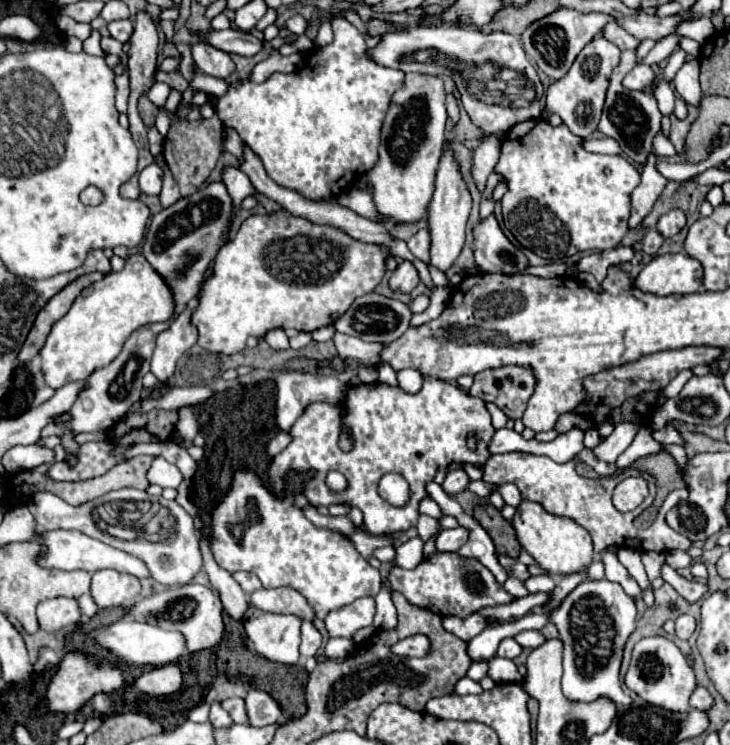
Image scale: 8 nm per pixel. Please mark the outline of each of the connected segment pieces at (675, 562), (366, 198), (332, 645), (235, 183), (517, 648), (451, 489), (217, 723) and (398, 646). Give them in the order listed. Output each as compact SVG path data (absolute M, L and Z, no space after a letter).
M677 549L668 552L666 555L666 561L669 566L677 570L690 566L692 558L686 551Z
M349 189L345 193L341 193L337 197L337 201L349 209L353 209L355 213L367 217L367 219L373 219L373 221L381 221L381 215L377 213L375 205L373 205L373 199L371 199L371 189Z
M329 639L329 643L325 645L323 655L329 659L337 659L337 657L347 657L353 649L353 641L351 639Z
M227 167L223 171L223 179L221 179L227 189L229 189L229 195L233 199L233 209L239 209L241 201L249 195L255 195L255 187L251 185L251 181L247 179L247 175L241 171L241 169L233 169L233 167Z
M505 639L501 645L499 645L499 651L497 651L497 657L507 657L507 659L515 659L519 653L523 651L523 647L515 641L515 639Z
M457 469L457 471L451 471L447 473L445 477L445 483L443 483L443 491L447 495L455 495L455 493L463 493L469 485L469 475L463 471L463 469Z
M211 703L211 717L209 717L209 721L211 721L213 727L227 727L227 725L233 723L229 713L219 703Z
M425 635L407 637L394 644L391 651L401 657L423 657L429 651L429 639Z

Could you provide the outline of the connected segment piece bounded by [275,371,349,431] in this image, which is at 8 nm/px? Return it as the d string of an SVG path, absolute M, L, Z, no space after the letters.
M279 371L275 377L277 383L277 429L289 431L291 425L305 413L311 403L331 403L339 407L347 397L347 383L335 379L335 375L313 375L313 373L299 373L299 371Z

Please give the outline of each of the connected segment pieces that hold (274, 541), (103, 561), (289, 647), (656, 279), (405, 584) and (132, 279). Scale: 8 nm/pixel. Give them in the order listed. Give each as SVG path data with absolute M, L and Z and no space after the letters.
M237 471L233 477L233 483L221 503L211 513L211 551L219 567L223 567L229 573L235 571L249 571L255 573L265 589L275 587L291 587L299 591L315 609L315 615L319 619L325 619L325 615L333 609L339 609L343 605L353 603L359 597L375 597L381 587L381 575L377 569L373 569L367 559L363 559L353 543L331 529L319 529L315 527L301 509L293 507L293 499L277 499L253 471Z
M45 531L41 533L41 541L43 545L47 547L47 551L41 555L39 563L43 567L53 567L53 569L63 569L63 571L75 571L75 569L85 569L89 573L95 573L99 569L115 569L115 571L121 571L121 573L127 573L127 575L133 575L137 579L145 579L145 577L151 577L147 565L135 557L135 555L129 555L125 551L119 551L107 543L101 543L101 541L95 541L79 531Z
M249 607L243 615L243 625L257 655L279 665L299 663L299 617L275 615Z
M675 253L675 255L659 255L649 261L643 271L635 277L635 287L643 293L653 295L687 295L701 291L703 267L697 259Z
M437 553L429 561L419 563L413 571L395 567L389 575L389 587L403 593L411 605L427 609L441 617L453 615L467 619L487 605L507 605L515 601L515 597L507 593L501 583L497 583L485 565L481 565L477 559L461 559L455 553Z
M141 253L131 255L123 271L111 271L101 281L85 287L75 299L73 307L53 323L51 333L39 351L41 375L53 389L61 389L73 381L83 381L91 371L109 365L135 329L149 323L169 321L171 315L171 289Z

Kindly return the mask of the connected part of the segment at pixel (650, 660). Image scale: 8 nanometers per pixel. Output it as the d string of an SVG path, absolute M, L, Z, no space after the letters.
M659 635L645 637L635 645L631 665L625 675L625 683L643 701L663 707L667 711L679 711L679 713L687 713L691 709L689 697L697 687L695 673L687 665L683 653L677 649L677 645L673 641L669 641L667 637L659 637Z

